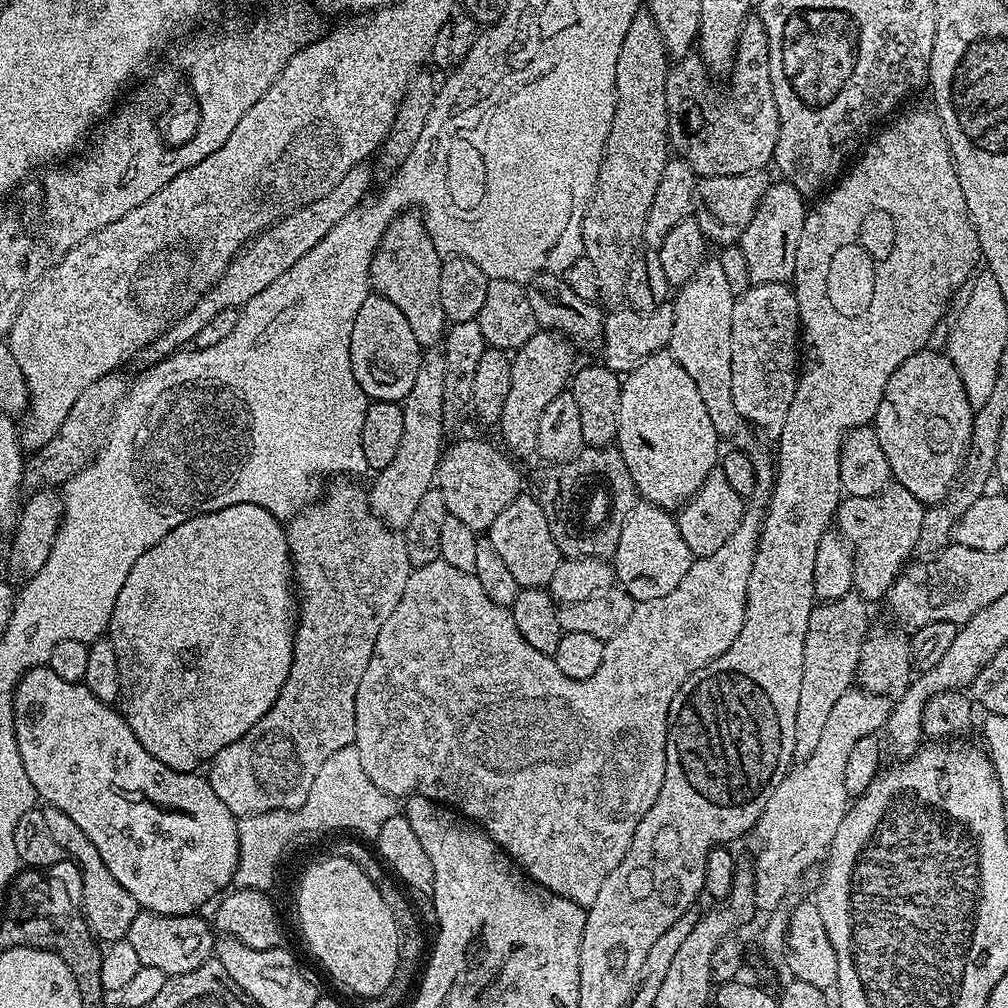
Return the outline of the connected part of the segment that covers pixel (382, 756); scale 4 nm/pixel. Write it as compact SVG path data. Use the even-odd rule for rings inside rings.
M753 451L751 458L756 471L756 485L754 494L750 497L751 507L745 511L738 530L734 530L734 534L730 534L729 540L719 550L714 550L714 554L693 559L690 570L686 570L686 578L682 578L682 582L678 582L678 586L674 586L670 594L639 601L630 614L630 622L626 622L626 626L622 626L618 634L606 641L602 666L598 666L598 670L594 670L594 674L590 674L590 678L585 680L566 678L566 674L558 670L552 656L542 654L542 650L534 650L534 646L530 646L530 642L526 642L526 638L518 634L518 626L514 626L511 611L486 598L486 590L482 590L482 582L478 582L475 574L454 570L454 566L442 559L421 568L413 568L406 582L406 590L402 590L402 598L398 606L394 606L394 614L386 618L386 626L382 626L374 642L366 674L362 674L362 682L358 682L354 746L358 750L358 758L362 758L362 767L370 777L370 782L374 782L378 790L387 792L393 798L425 796L428 800L455 810L483 828L529 880L562 898L570 898L570 902L575 904L592 904L594 898L598 898L598 890L602 890L602 882L610 878L610 870L614 870L614 866L622 862L626 850L630 850L630 842L634 838L634 830L638 830L638 822L642 822L646 810L654 806L658 790L662 790L666 774L668 711L670 702L674 702L674 694L678 694L686 678L702 670L702 666L706 666L714 658L726 654L744 625L748 583L756 558L756 547L760 541L760 526L764 523L765 509L772 496L772 482L776 479L771 455Z

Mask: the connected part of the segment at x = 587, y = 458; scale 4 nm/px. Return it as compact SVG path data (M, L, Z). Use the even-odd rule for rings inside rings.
M585 446L569 460L544 462L539 466L541 468L532 472L530 495L540 501L542 514L546 514L550 534L561 557L573 560L608 560L615 557L624 519L638 502L634 478L630 478L630 470L626 470L619 448Z

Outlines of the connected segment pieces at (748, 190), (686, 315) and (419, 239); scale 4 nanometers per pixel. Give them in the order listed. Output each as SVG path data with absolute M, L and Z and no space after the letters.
M750 170L746 174L726 174L725 176L701 176L697 179L696 189L694 190L694 218L702 230L705 241L716 243L716 246L735 244L740 236L750 226L750 218L758 210L762 198L766 194L770 183L769 173L764 170Z
M706 258L698 266L694 278L683 284L671 301L674 314L674 330L670 334L667 351L694 378L698 386L698 394L702 394L702 402L706 402L706 414L710 414L710 422L714 422L717 437L740 436L746 429L745 421L734 410L734 398L730 394L730 334L734 318L734 302L736 297L730 294L730 285L725 278L719 259Z
M405 210L384 231L380 245L372 256L370 288L373 293L398 306L414 330L421 349L432 350L444 339L446 317L442 310L442 298L438 295L438 278L442 257L426 230L423 219L415 211Z

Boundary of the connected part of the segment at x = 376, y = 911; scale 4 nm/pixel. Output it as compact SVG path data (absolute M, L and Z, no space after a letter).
M333 854L310 865L301 874L300 885L296 888L296 916L300 919L300 932L309 950L342 987L349 988L356 996L372 998L379 998L387 990L400 965L400 928L396 925L390 906L382 902L382 894L378 894L374 882L362 874L357 864L344 856Z

